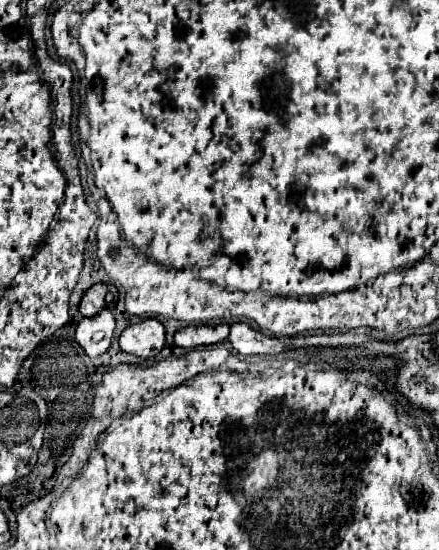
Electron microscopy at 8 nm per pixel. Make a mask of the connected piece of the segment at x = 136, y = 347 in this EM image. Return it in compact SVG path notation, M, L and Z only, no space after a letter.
M143 319L135 325L129 325L119 337L119 347L137 357L157 355L163 343L165 343L165 329L157 319Z

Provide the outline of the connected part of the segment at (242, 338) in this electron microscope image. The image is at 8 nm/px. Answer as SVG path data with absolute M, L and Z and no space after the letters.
M233 323L229 331L229 343L233 349L237 349L241 355L273 355L281 353L285 349L285 341L277 337L269 337L261 331L251 329L247 323Z

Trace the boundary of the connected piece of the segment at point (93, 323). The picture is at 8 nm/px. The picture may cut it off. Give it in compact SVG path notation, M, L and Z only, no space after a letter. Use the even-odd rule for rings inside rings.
M105 307L95 317L83 317L75 323L75 341L83 347L89 357L97 357L105 353L111 345L111 337L115 331L115 317Z

